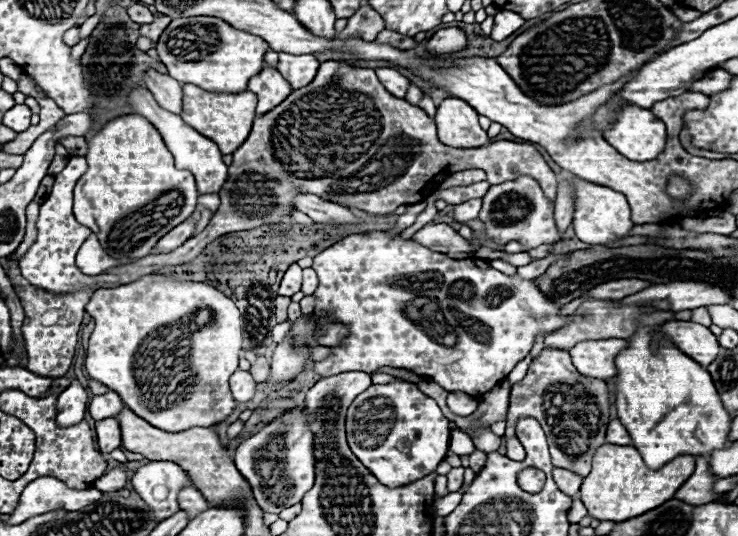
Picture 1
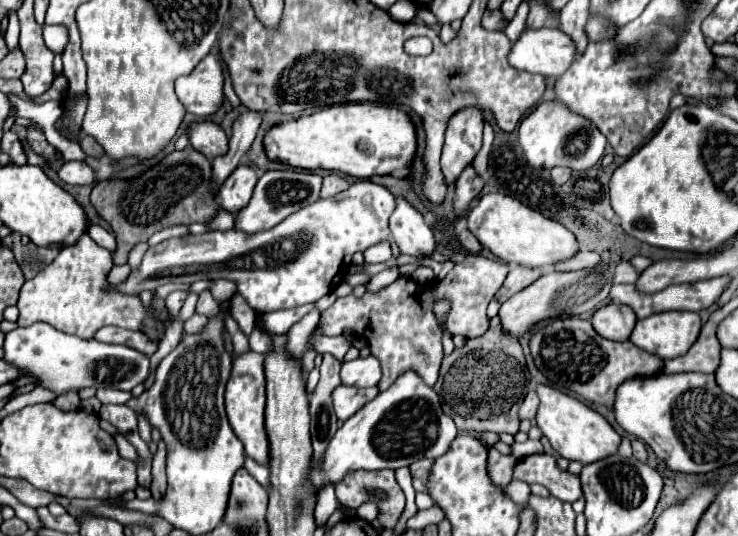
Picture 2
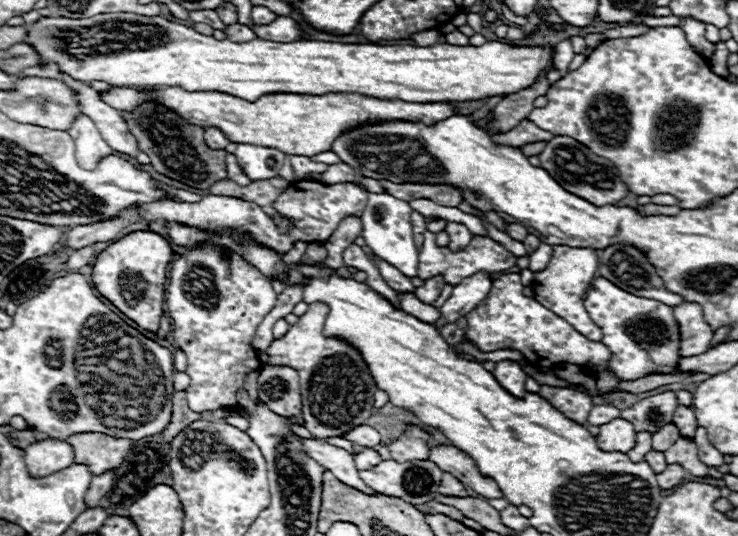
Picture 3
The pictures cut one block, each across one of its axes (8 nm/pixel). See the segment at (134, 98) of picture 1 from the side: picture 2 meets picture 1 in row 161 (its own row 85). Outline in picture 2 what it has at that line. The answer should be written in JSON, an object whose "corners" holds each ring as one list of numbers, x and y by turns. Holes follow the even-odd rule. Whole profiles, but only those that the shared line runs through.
{"corners":[[208,54,208,58,204,58,188,76,176,80,176,96,186,112,206,118,214,114,224,100,222,84,224,76,220,62]]}

